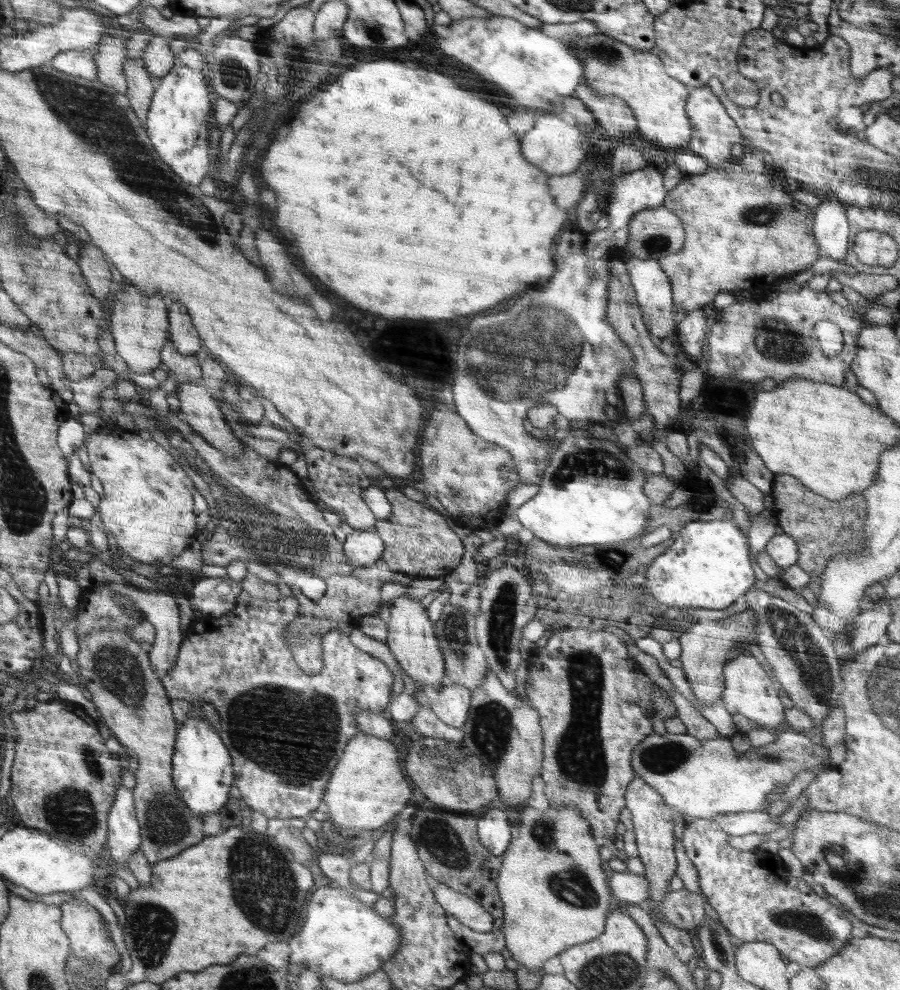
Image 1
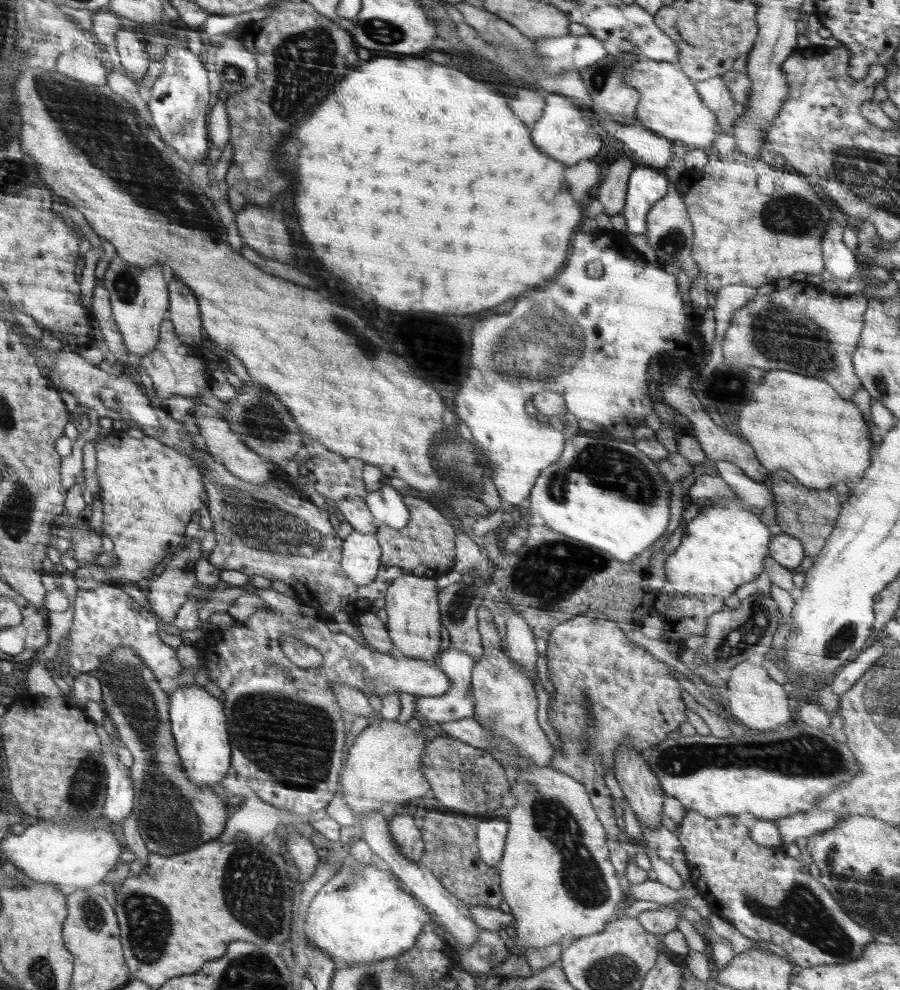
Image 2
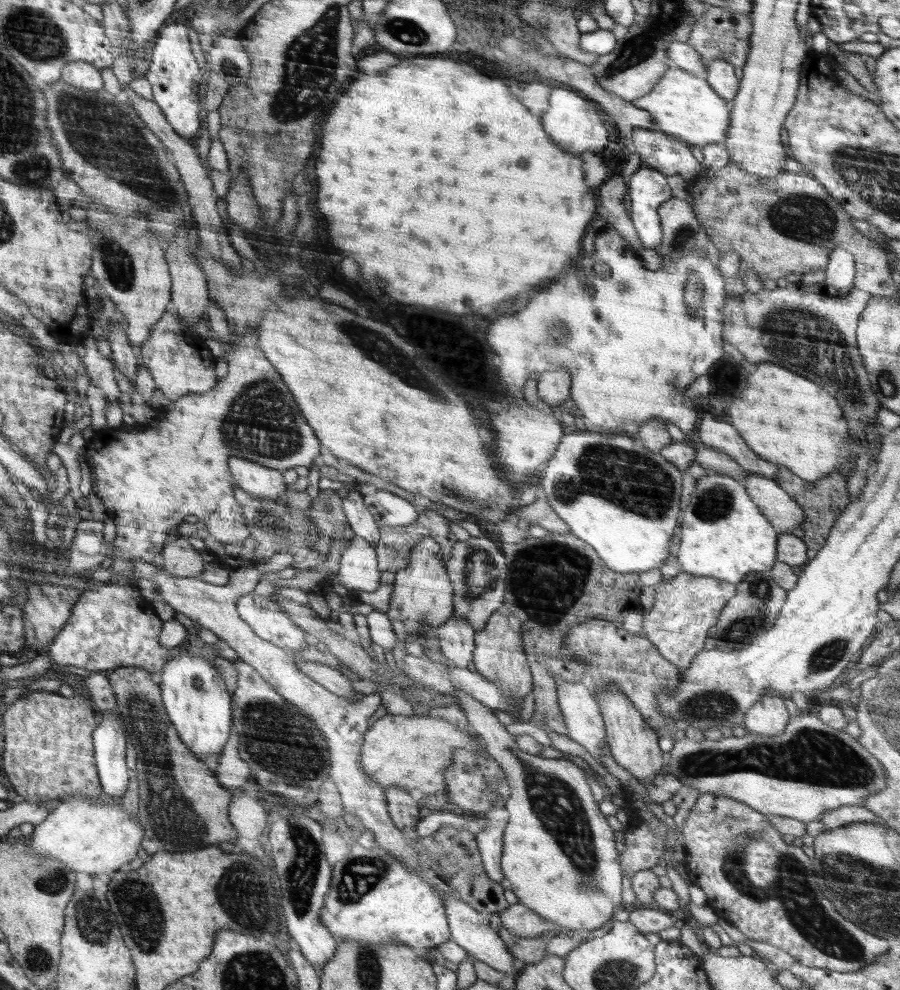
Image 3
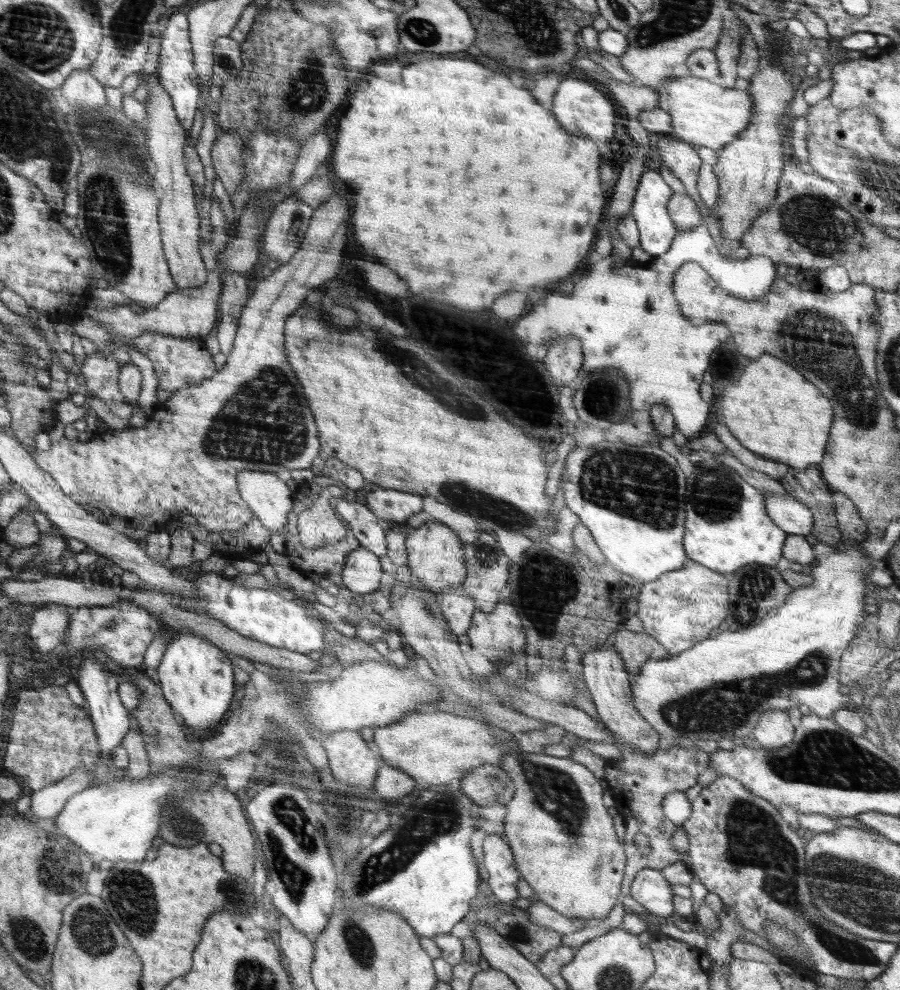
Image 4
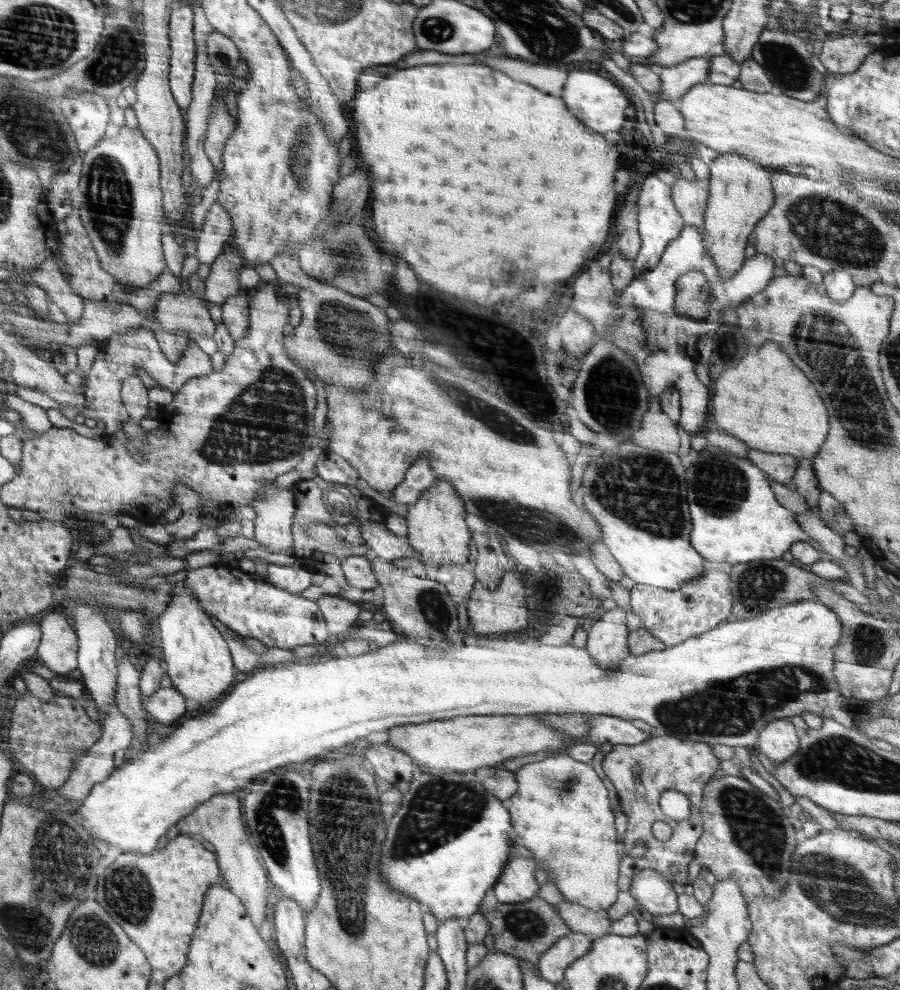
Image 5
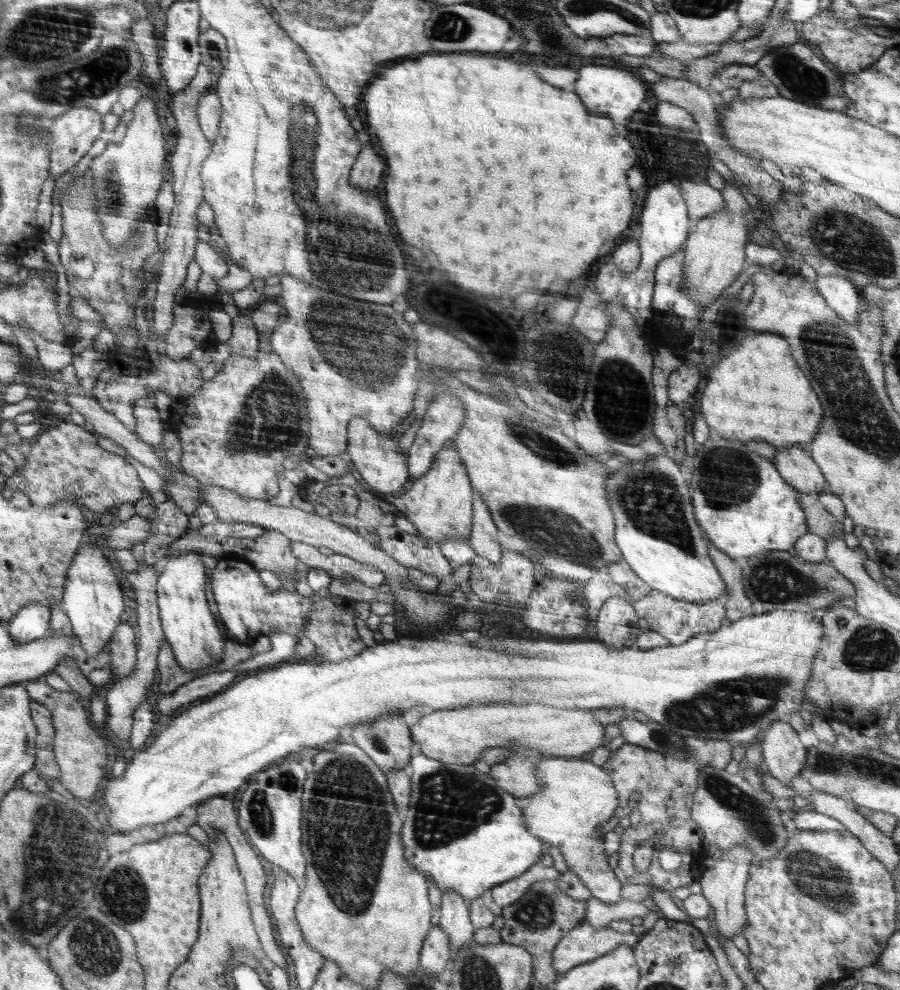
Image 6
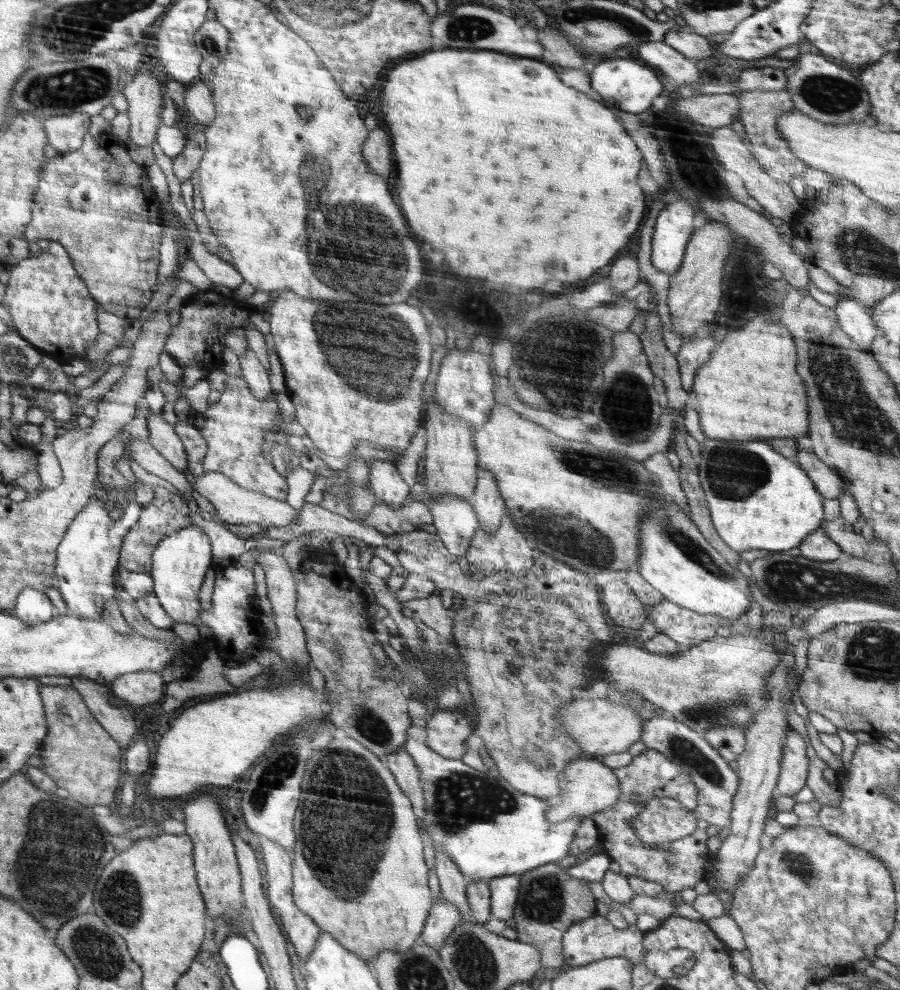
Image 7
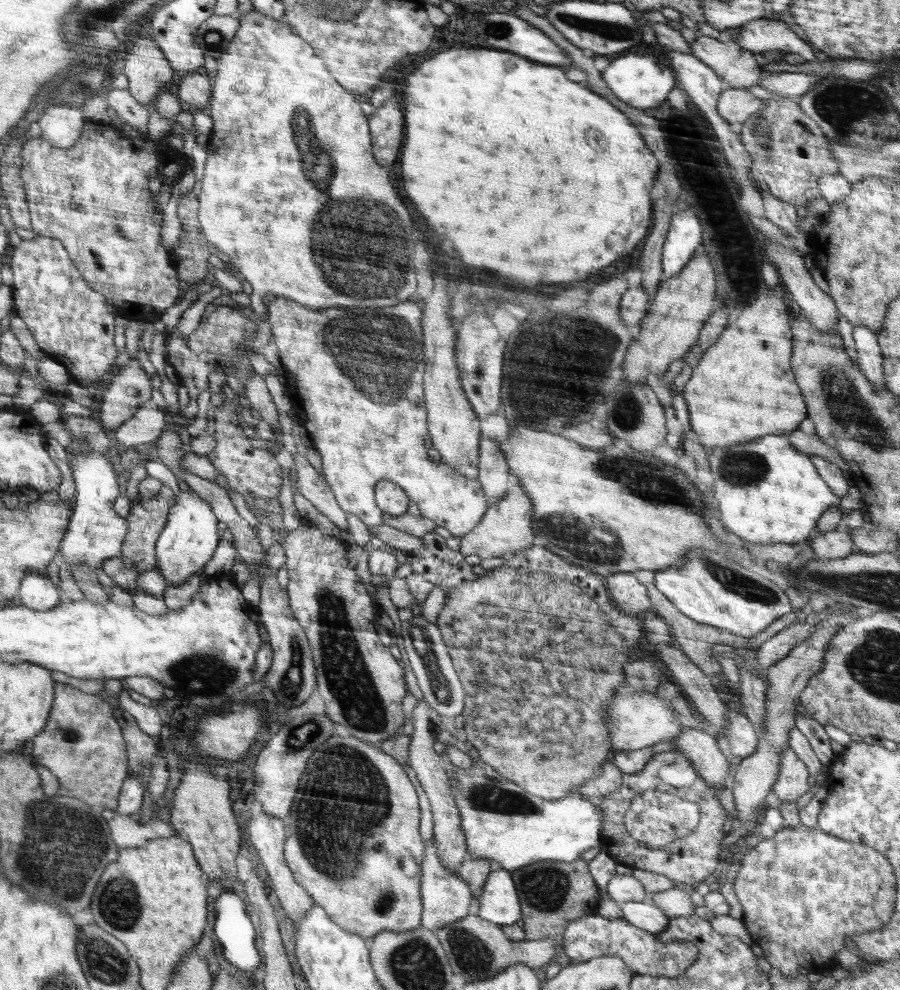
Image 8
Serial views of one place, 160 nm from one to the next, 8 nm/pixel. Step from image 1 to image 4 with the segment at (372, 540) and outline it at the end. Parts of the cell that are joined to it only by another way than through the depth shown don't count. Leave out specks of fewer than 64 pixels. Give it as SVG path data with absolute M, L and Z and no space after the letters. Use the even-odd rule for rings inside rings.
M360 546L345 556L341 579L353 593L368 595L378 589L382 574L379 556Z

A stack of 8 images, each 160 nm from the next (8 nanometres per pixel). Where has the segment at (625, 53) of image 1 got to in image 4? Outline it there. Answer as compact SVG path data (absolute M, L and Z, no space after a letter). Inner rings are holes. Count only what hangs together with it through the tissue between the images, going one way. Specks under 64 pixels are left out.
M697 76L670 77L657 92L657 107L670 115L671 136L691 145L712 148L717 153L749 125L753 111L747 90L726 88L719 82Z

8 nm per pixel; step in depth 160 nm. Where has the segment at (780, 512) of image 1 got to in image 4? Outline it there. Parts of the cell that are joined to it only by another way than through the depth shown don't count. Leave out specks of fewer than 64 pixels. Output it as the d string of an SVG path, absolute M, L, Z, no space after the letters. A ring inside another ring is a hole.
M810 466L807 470L798 470L789 467L787 474L778 481L786 494L810 507L813 527L809 539L834 547L844 538L836 521L833 492L825 483L820 468Z

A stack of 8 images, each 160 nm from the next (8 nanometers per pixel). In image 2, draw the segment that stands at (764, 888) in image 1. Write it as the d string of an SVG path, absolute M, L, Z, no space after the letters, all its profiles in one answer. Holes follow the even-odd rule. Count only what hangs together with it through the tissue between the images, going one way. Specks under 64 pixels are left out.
M687 810L683 821L679 825L680 833L677 839L682 845L688 866L691 870L690 880L695 884L698 893L706 900L711 912L730 923L730 925L738 930L740 934L746 936L746 938L750 938L754 941L763 939L778 944L778 946L786 950L787 954L790 954L790 956L794 958L794 964L803 969L818 965L850 963L851 960L859 958L864 947L868 946L872 941L876 941L876 934L874 934L874 932L868 930L868 928L860 927L860 924L853 922L842 908L840 908L836 900L832 900L832 896L830 896L830 893L822 886L821 881L816 881L812 875L810 875L808 866L802 863L800 857L790 857L786 854L784 847L766 847L762 844L756 844L749 835L749 828L738 822L737 814L725 814L718 818L711 818L695 810Z

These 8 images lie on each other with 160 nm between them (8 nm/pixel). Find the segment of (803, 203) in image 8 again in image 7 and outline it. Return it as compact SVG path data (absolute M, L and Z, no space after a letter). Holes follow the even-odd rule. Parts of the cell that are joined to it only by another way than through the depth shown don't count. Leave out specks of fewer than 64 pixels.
M754 89L742 91L737 95L739 106L739 118L742 120L746 133L745 141L750 146L756 164L766 172L772 180L780 183L789 183L794 177L804 178L804 172L809 166L800 161L792 154L785 138L779 134L775 122L777 118L789 110L796 109L792 102L790 93L786 89L782 90L760 90Z

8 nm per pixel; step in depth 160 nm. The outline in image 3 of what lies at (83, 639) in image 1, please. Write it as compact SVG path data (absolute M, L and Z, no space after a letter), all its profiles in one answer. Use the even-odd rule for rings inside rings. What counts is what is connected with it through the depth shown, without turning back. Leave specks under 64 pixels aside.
M138 666L114 669L107 680L114 688L116 712L124 720L126 737L137 754L133 774L138 779L139 789L137 816L146 831L142 850L148 854L182 853L206 848L212 842L228 841L236 845L236 829L228 818L232 794L219 784L207 764L190 751L174 722L166 716L163 696L160 696L162 686L154 684L147 670Z

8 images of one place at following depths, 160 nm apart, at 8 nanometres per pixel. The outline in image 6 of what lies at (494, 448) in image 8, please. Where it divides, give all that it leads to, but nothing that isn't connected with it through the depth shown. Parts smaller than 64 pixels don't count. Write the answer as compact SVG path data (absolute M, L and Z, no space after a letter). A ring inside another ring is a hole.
M479 492L474 493L473 512L470 543L477 554L487 557L490 561L498 562L502 551L497 541L498 527L494 524L487 504L481 499Z

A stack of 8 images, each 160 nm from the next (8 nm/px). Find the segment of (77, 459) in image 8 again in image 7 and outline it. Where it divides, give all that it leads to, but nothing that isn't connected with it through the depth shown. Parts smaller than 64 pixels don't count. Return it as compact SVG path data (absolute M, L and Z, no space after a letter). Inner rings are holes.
M93 492L91 498L87 502L87 506L75 516L68 527L67 534L64 535L63 542L58 548L58 562L55 567L55 576L57 583L57 591L65 599L69 608L69 614L79 616L80 618L101 618L103 614L103 606L108 600L114 598L114 568L118 564L118 552L122 551L123 540L128 531L135 526L136 521L141 515L140 507L136 503L132 503L129 508L125 509L121 518L122 522L110 522L108 512L104 510L104 506L98 502L96 492Z

